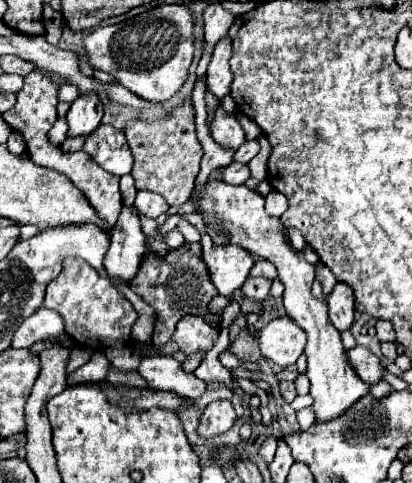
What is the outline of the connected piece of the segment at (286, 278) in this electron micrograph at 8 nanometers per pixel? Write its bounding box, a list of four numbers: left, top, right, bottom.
[191,181,367,423]

